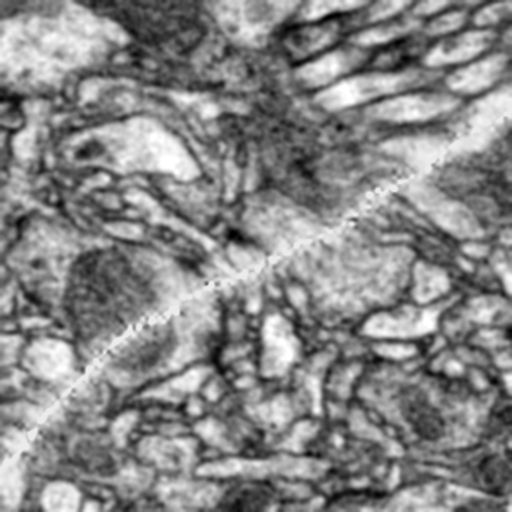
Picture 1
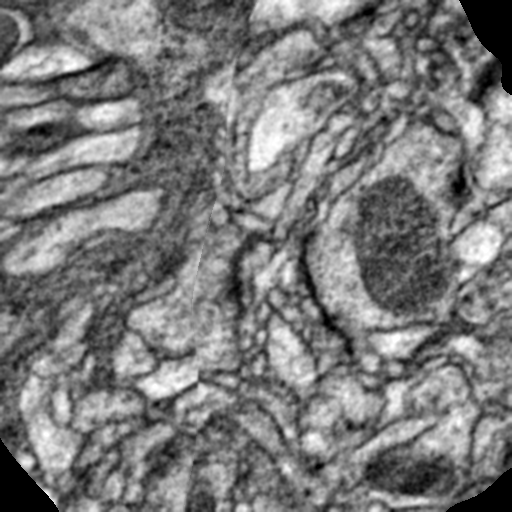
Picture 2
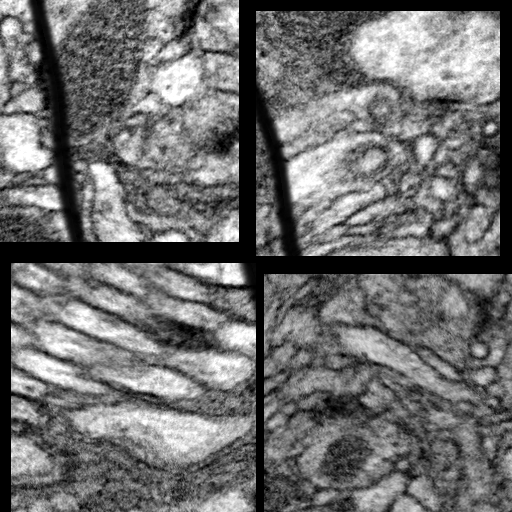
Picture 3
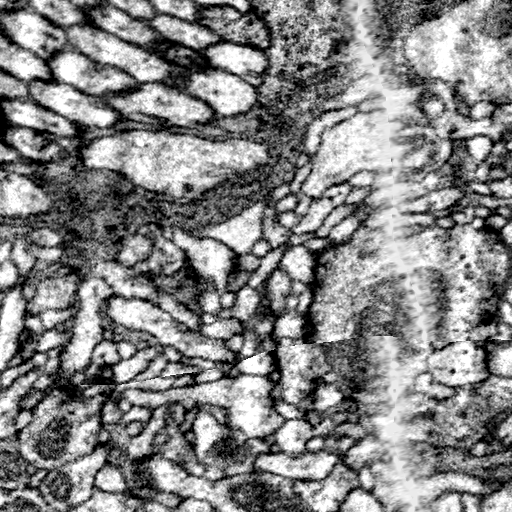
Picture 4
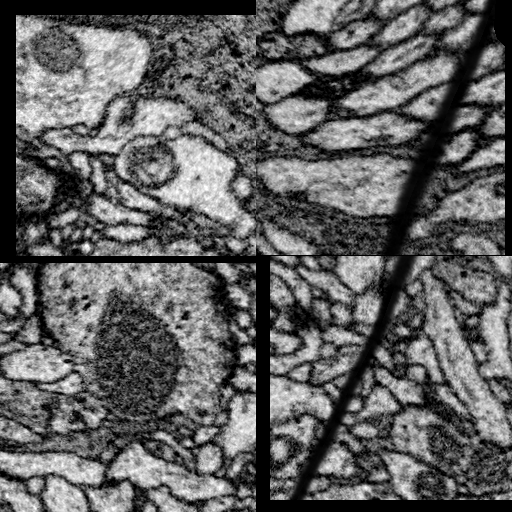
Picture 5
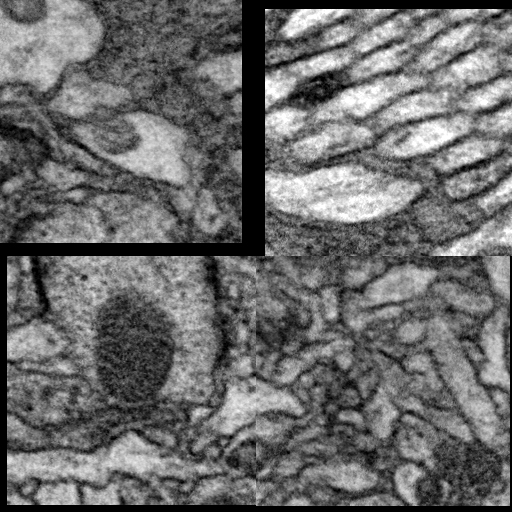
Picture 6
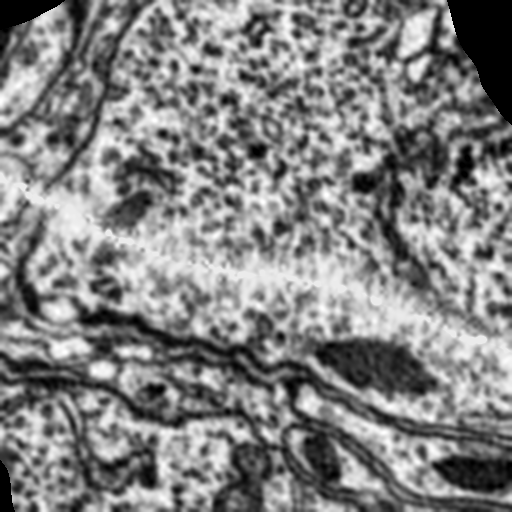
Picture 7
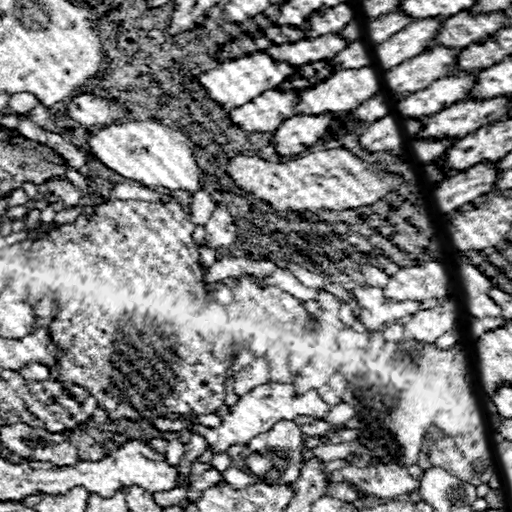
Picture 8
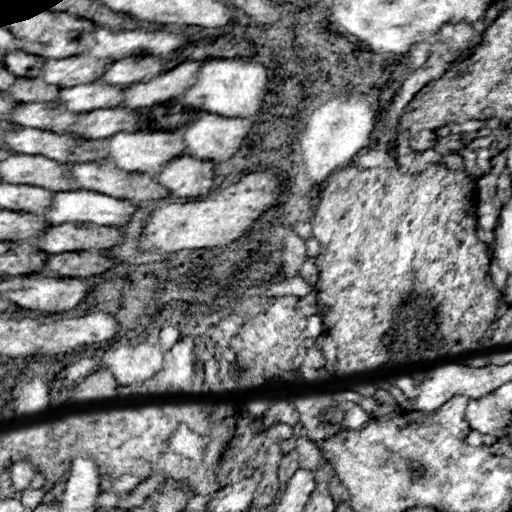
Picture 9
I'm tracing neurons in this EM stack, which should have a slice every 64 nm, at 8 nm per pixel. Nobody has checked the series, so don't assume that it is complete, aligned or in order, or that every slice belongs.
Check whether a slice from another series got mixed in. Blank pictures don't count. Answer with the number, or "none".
7

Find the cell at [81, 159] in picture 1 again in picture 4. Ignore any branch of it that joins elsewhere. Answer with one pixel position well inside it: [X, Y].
[361, 144]

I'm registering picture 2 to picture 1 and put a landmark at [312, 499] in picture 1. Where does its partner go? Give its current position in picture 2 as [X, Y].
[339, 506]

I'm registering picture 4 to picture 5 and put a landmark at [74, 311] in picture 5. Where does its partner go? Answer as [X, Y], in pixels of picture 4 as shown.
[466, 297]

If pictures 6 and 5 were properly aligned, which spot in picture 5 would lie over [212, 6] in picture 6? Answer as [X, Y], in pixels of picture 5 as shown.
[255, 30]

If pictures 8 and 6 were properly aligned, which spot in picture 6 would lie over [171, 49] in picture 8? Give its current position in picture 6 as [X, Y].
[152, 43]

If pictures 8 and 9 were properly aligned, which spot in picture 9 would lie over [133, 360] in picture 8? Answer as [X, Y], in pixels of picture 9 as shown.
[421, 325]

